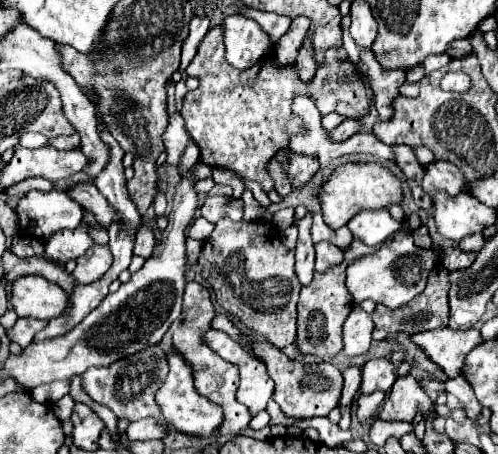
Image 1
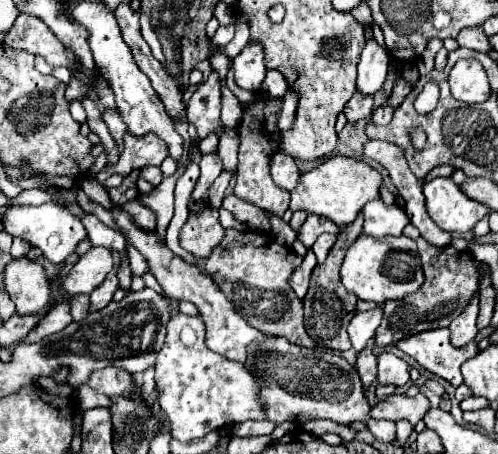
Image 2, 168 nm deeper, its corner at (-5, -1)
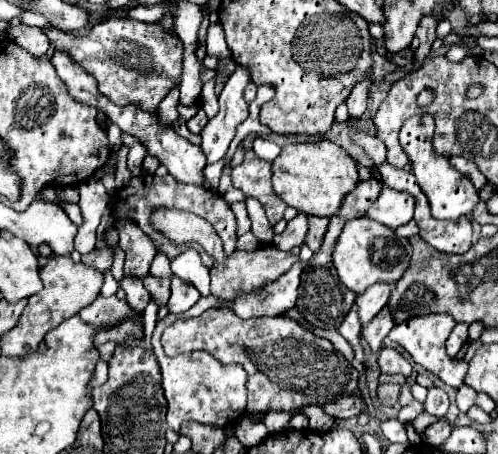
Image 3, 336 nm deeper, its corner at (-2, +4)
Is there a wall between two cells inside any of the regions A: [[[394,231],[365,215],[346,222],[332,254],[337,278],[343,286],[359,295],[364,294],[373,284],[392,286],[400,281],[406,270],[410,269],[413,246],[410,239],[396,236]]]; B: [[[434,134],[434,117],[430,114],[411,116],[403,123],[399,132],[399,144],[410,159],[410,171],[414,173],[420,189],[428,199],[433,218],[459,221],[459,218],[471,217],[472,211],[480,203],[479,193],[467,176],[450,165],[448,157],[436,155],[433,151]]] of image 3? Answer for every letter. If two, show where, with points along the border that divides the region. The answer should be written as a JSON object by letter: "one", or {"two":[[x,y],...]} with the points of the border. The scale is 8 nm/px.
{"A":"one","B":"one"}

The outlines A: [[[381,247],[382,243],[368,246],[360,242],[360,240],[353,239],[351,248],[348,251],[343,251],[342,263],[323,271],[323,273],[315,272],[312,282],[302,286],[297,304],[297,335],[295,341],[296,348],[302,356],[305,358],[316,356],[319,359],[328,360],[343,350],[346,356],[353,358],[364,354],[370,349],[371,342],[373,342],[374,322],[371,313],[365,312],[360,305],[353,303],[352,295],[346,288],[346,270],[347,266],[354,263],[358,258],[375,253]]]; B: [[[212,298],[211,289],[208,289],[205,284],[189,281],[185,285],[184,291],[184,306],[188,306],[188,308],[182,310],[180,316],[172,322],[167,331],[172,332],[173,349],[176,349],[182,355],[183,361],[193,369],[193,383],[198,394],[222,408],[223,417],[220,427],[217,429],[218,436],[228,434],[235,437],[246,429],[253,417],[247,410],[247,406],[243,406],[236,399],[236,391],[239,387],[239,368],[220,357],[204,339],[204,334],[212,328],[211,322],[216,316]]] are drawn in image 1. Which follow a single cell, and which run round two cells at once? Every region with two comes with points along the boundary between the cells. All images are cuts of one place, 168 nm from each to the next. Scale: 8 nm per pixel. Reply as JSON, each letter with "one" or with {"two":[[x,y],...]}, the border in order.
{"A":{"two":[[354,304],[341,327],[343,349]]},"B":"one"}

